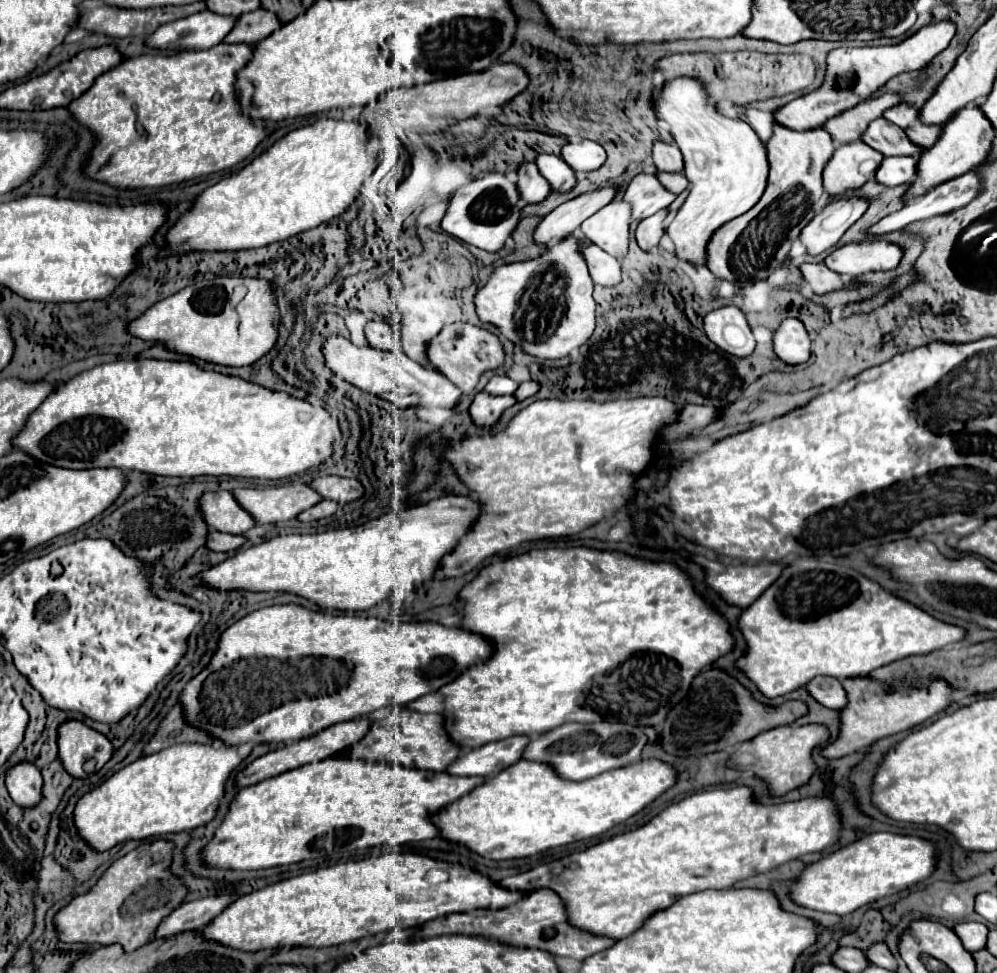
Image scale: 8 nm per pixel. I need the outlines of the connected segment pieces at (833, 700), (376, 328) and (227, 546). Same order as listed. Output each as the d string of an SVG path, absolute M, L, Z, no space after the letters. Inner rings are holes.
M814 677L806 687L816 701L820 701L830 709L842 709L842 705L846 705L846 689L842 689L840 679Z
M370 321L364 331L366 331L366 337L370 341L370 345L374 349L382 349L382 351L390 351L392 343L398 343L398 333L392 331L390 325L382 325L386 321Z
M210 529L206 547L212 551L236 551L240 549L248 539L244 535L230 535L230 533L218 533L216 529Z

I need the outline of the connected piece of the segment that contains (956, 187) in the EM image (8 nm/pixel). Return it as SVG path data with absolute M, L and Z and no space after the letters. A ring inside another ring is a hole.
M970 171L962 177L956 177L956 179L950 179L942 185L938 185L924 197L912 201L910 205L904 205L900 211L886 215L884 219L880 219L872 227L868 227L866 235L884 235L890 231L898 231L912 221L928 219L938 213L948 213L948 211L958 209L958 207L966 205L968 201L972 201L978 195L978 191L980 191L978 173Z

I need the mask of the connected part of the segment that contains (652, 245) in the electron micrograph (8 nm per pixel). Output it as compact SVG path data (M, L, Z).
M666 209L654 213L652 217L644 219L636 227L636 241L638 241L638 245L640 245L642 251L650 253L650 251L654 251L658 247L662 235L664 235L664 225L662 225L664 217L666 217Z

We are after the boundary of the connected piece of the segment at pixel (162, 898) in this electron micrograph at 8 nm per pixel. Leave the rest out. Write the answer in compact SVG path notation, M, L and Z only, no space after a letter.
M154 839L114 861L88 893L74 897L54 917L60 941L100 945L120 943L132 953L154 939L154 929L158 929L162 917L168 917L188 895L188 887L170 871L172 853L172 841Z

